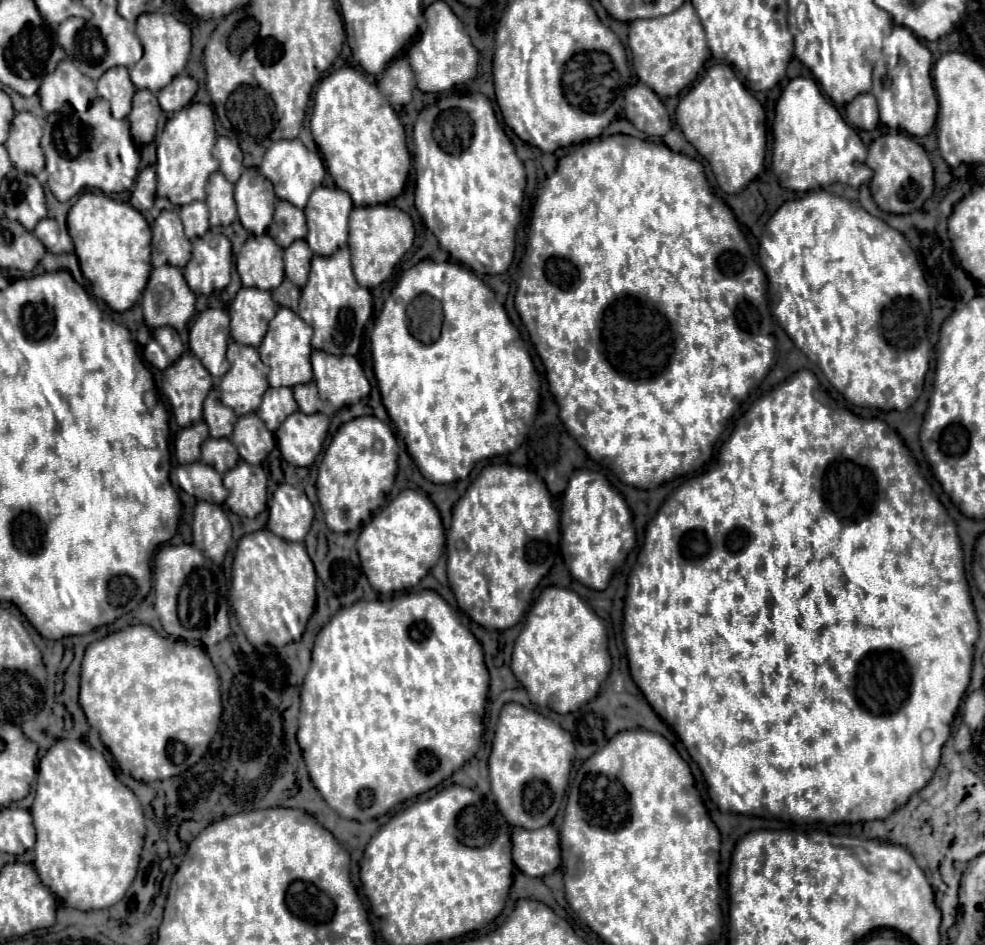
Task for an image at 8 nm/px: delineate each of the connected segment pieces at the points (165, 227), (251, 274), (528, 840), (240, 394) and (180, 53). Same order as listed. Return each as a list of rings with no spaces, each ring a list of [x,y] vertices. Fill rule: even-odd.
[[[161,211],[161,215],[151,225],[153,241],[151,241],[151,265],[175,265],[183,267],[191,257],[191,243],[183,233],[181,217],[173,211]]]
[[[267,233],[261,237],[251,235],[237,255],[237,271],[245,287],[257,287],[257,289],[271,291],[279,287],[283,281],[283,249]]]
[[[551,825],[529,831],[515,827],[511,833],[513,861],[529,877],[543,877],[559,867],[559,833]]]
[[[235,341],[229,343],[227,359],[231,363],[231,369],[223,375],[219,383],[223,405],[231,407],[237,415],[257,411],[261,405],[261,397],[269,387],[269,367],[259,359],[255,347]]]
[[[153,11],[153,13],[143,13],[137,19],[137,37],[143,45],[143,57],[129,69],[131,81],[137,89],[149,89],[151,93],[157,93],[185,69],[191,53],[191,31],[171,13]]]

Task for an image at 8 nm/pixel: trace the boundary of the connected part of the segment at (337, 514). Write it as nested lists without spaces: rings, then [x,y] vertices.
[[[357,417],[349,423],[343,423],[337,431],[337,435],[333,437],[331,445],[327,447],[323,461],[319,465],[319,475],[317,475],[317,499],[321,505],[321,511],[325,515],[325,523],[331,531],[335,533],[349,533],[355,531],[357,527],[361,527],[365,523],[365,519],[369,517],[371,511],[371,495],[369,491],[375,489],[375,509],[381,507],[381,503],[385,501],[387,493],[393,487],[395,481],[395,471],[397,471],[397,441],[393,431],[389,429],[389,425],[385,425],[383,421],[379,421],[377,417]]]

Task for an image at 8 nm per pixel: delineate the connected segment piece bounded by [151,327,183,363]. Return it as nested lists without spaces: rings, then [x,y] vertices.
[[[169,327],[155,329],[151,339],[155,339],[155,341],[159,343],[159,347],[165,351],[165,355],[167,355],[167,359],[169,359],[171,363],[173,363],[173,361],[181,355],[181,351],[183,351],[183,345],[181,345],[181,341],[179,341],[177,331],[173,331],[173,329],[169,329]]]

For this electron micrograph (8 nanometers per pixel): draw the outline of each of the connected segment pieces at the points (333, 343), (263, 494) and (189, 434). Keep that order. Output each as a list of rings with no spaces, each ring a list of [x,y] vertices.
[[[339,249],[333,257],[313,257],[311,273],[301,289],[299,317],[313,327],[313,349],[337,355],[357,355],[361,345],[363,327],[373,315],[372,296],[369,289],[357,285],[351,271],[349,249]]]
[[[239,461],[237,467],[223,475],[223,485],[229,491],[225,505],[245,517],[255,517],[267,503],[267,475],[263,467]]]
[[[205,421],[183,427],[177,433],[177,439],[175,439],[175,457],[177,457],[177,461],[179,463],[199,461],[199,449],[201,449],[201,443],[207,437],[209,437],[209,431],[207,431]]]

